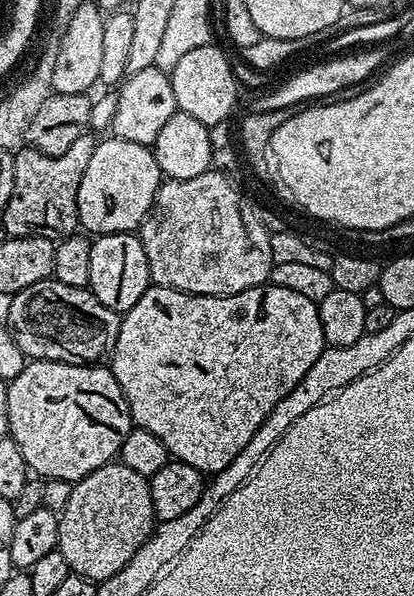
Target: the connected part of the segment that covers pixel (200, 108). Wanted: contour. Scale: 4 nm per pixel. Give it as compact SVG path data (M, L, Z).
M211 43L188 51L169 72L179 110L192 115L192 119L200 119L200 123L207 127L227 120L238 101L238 81L234 78L234 69L225 51L217 49L216 45Z

